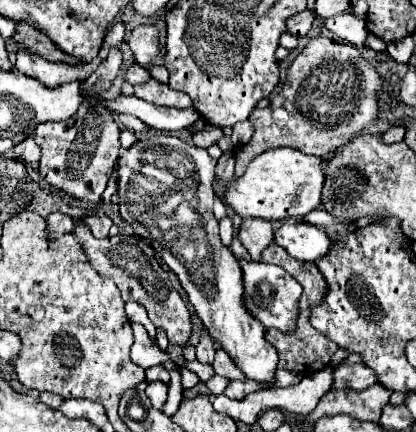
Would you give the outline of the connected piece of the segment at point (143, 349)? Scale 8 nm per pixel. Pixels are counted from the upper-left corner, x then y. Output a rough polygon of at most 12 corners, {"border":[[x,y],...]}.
{"border":[[132,324],[130,358],[146,370],[168,360],[150,342],[142,324]]}

